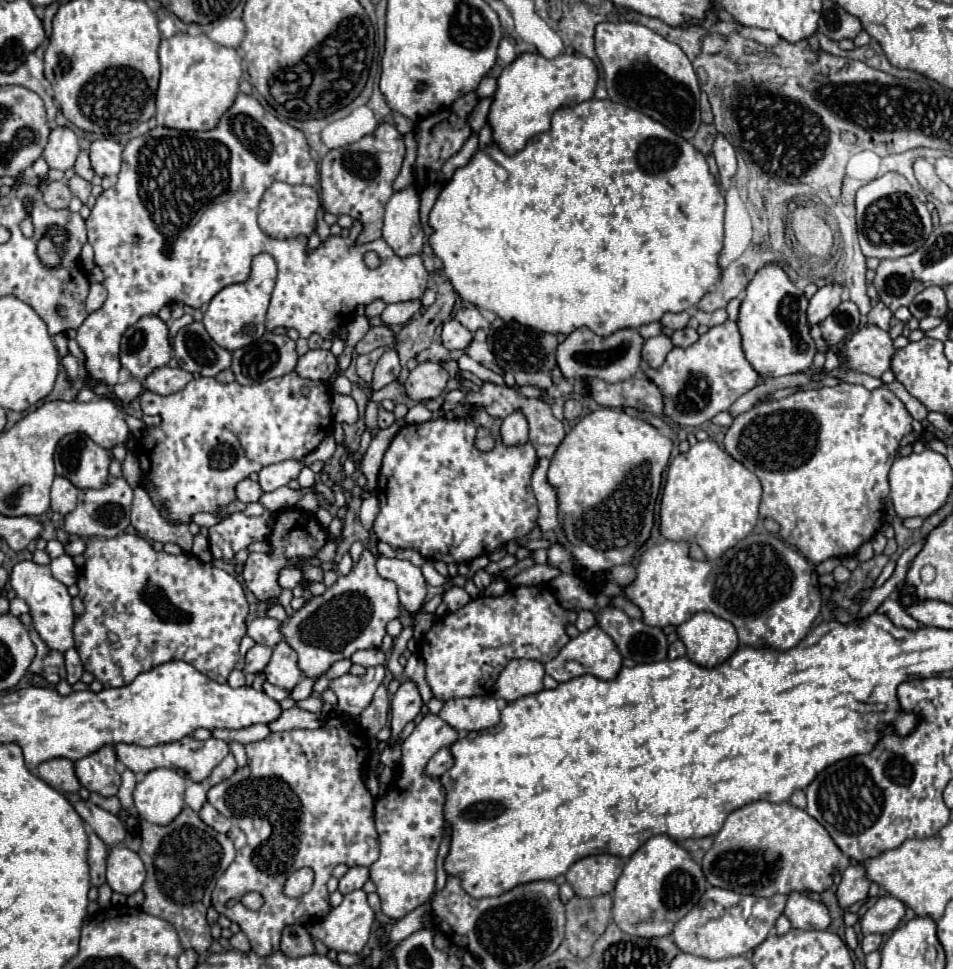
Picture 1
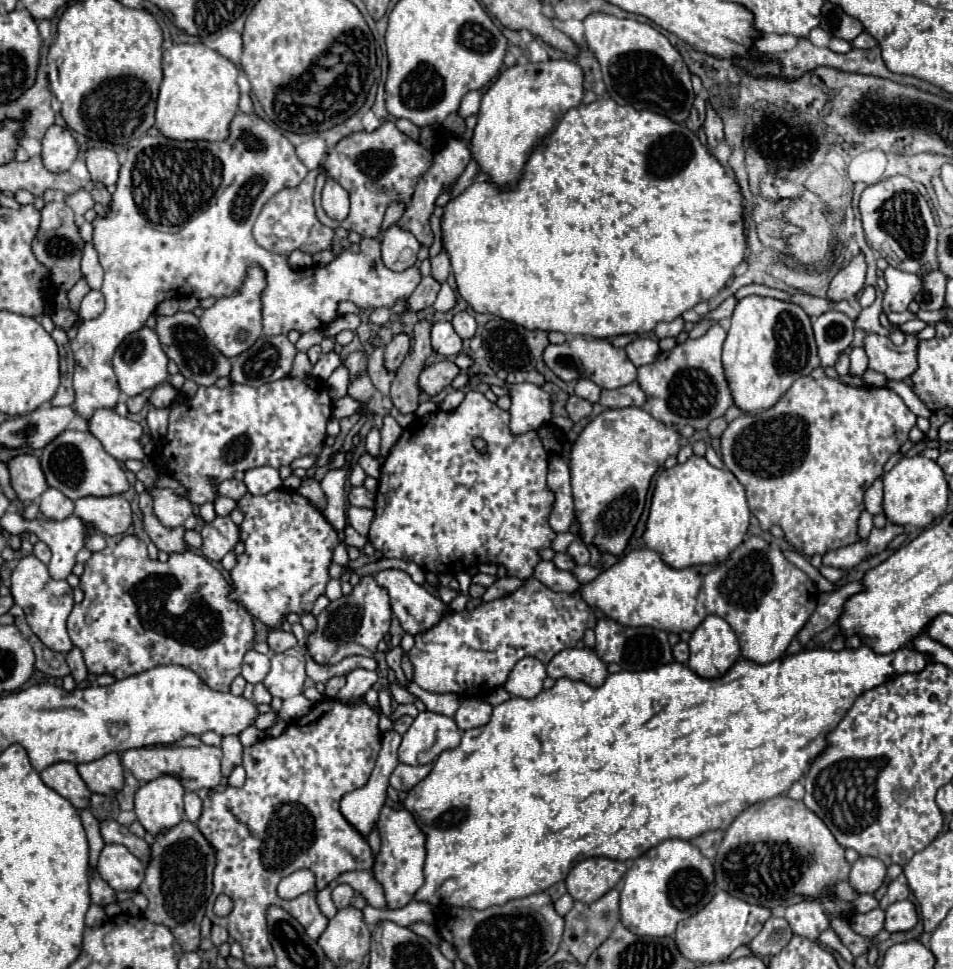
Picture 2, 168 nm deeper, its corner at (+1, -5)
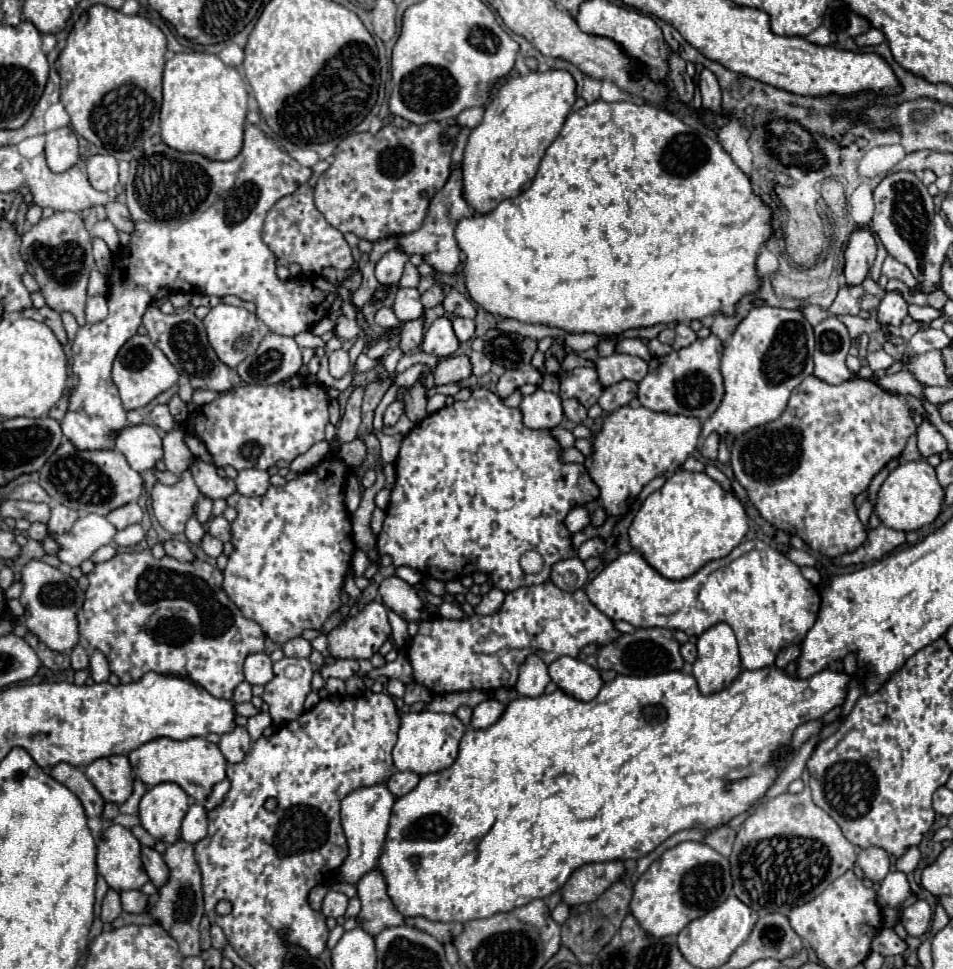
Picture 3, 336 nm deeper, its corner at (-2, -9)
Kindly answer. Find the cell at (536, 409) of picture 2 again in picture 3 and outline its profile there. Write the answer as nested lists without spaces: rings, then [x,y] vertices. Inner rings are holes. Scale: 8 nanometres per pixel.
[[[542,389],[522,399],[520,411],[522,421],[528,429],[552,429],[564,417],[562,399],[556,393],[546,393]]]

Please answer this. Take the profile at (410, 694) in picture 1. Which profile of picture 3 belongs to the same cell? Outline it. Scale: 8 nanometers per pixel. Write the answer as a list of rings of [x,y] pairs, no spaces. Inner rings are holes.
[[[376,783],[372,787],[356,789],[342,799],[342,827],[348,839],[348,859],[338,871],[340,881],[356,883],[362,875],[366,875],[376,865],[386,841],[392,805],[394,805],[394,795],[388,791],[386,783]]]

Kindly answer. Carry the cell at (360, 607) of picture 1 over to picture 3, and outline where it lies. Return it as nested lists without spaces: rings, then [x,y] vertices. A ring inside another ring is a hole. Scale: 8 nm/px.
[[[370,601],[356,617],[328,633],[330,657],[370,659],[388,637],[388,609],[380,601]]]

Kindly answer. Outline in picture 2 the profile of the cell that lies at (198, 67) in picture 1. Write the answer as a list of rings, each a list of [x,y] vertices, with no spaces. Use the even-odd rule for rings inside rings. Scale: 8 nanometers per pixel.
[[[203,43],[173,45],[163,53],[163,81],[157,98],[155,127],[167,139],[175,141],[225,141],[225,137],[229,137],[229,123],[235,117],[239,103],[237,75],[239,71],[229,59],[225,59]]]

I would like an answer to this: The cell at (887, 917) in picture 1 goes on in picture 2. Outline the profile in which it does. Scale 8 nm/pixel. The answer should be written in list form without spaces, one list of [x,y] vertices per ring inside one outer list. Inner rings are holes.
[[[905,899],[905,901],[897,901],[893,905],[889,905],[889,909],[885,911],[887,919],[885,919],[885,929],[889,933],[895,931],[909,931],[917,925],[919,917],[917,917],[917,907],[913,905],[913,901]]]

